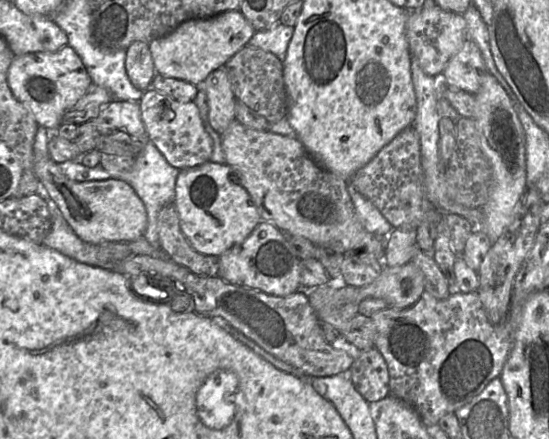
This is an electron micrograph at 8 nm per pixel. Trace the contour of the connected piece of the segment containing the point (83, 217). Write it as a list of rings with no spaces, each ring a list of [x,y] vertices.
[[[35,158],[34,173],[75,234],[84,242],[127,243],[144,237],[148,221],[145,205],[134,189],[123,180],[75,182],[68,179],[58,168],[58,163],[51,158]]]

